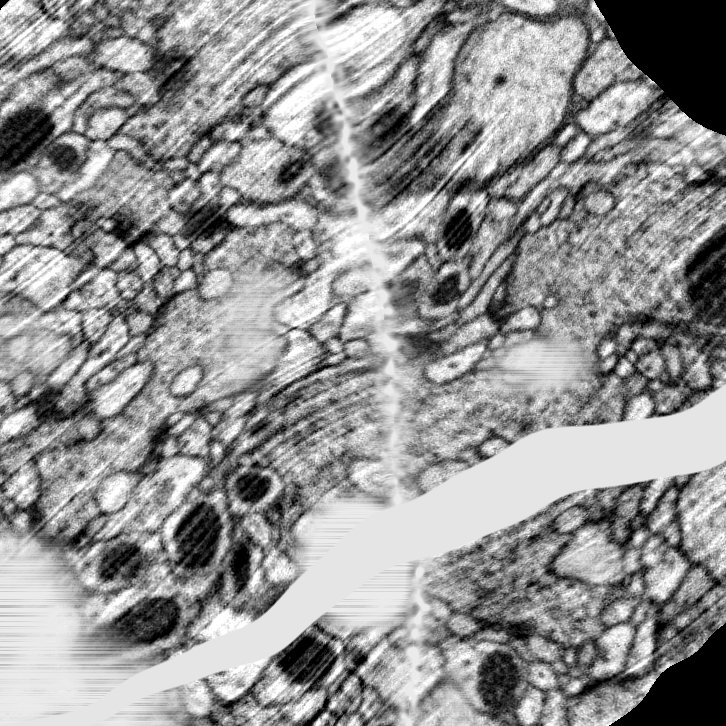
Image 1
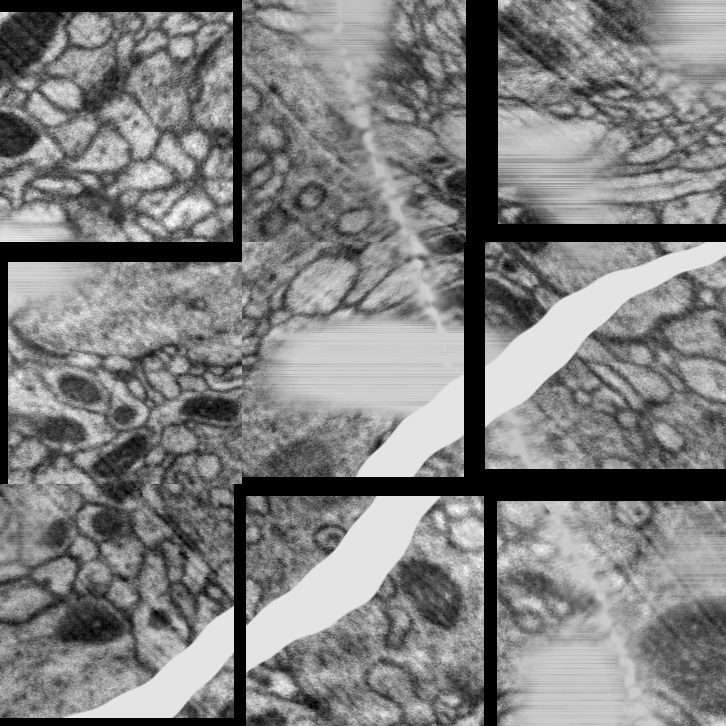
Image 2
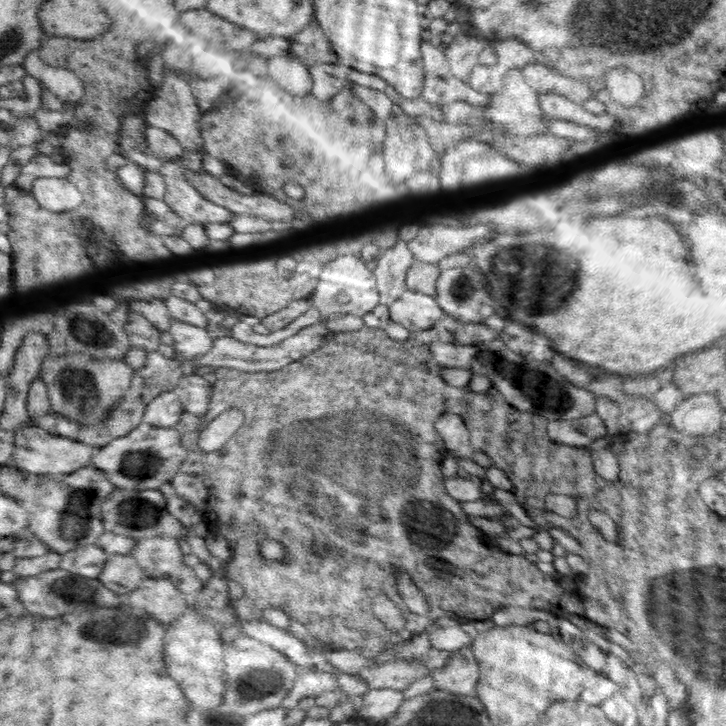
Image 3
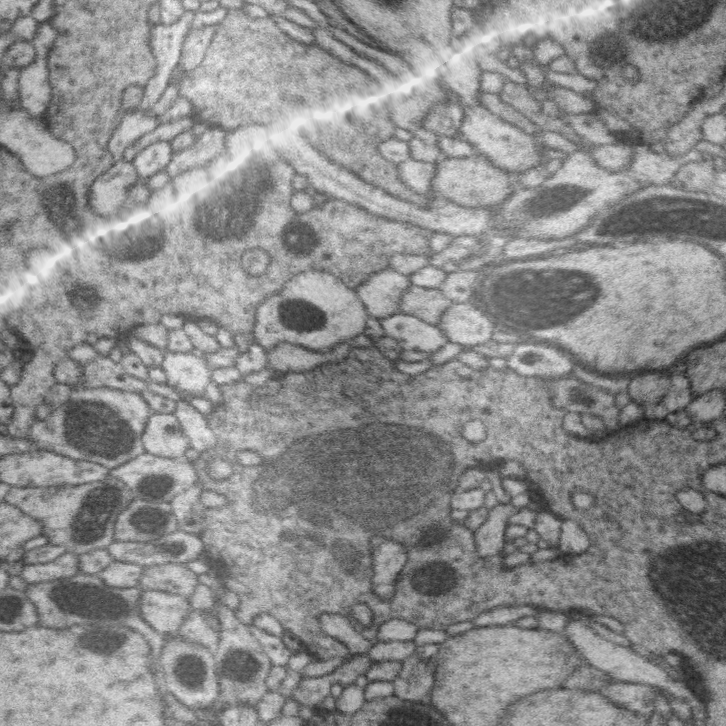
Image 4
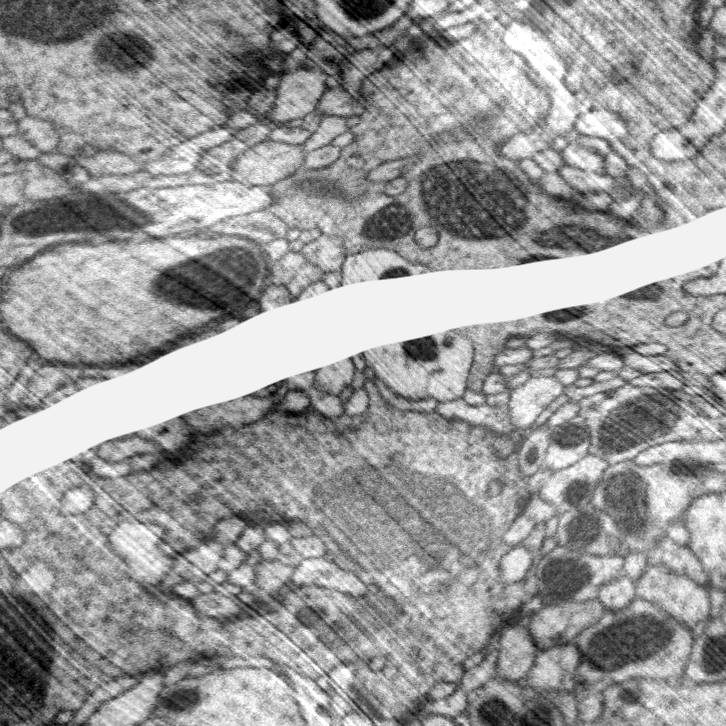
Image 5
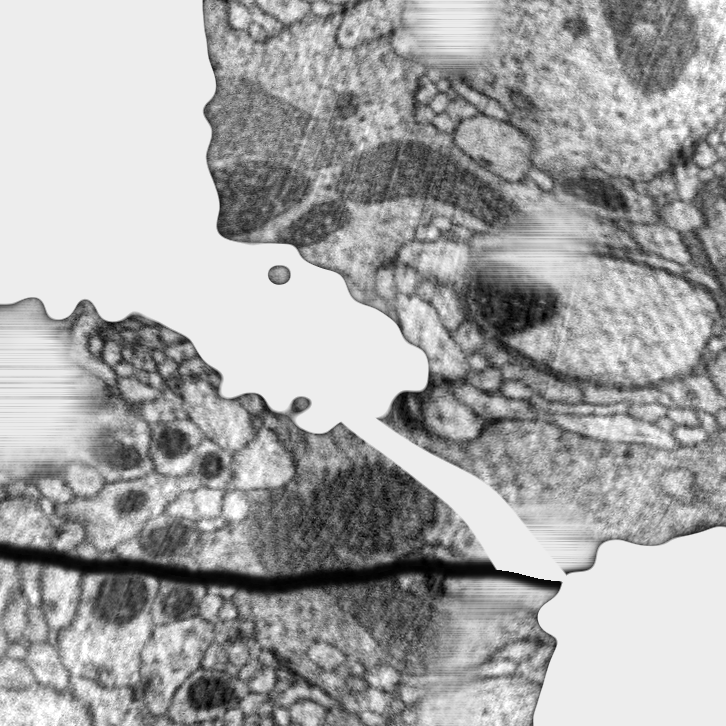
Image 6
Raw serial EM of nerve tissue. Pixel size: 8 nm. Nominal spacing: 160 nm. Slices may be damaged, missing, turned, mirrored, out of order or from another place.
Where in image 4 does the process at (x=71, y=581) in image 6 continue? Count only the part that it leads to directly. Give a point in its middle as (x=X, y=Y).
(x=66, y=567)

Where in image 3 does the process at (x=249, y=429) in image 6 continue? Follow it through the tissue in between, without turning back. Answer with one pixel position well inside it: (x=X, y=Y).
(x=192, y=341)

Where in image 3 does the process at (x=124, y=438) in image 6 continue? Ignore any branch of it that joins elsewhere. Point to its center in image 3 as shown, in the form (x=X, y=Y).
(x=90, y=391)

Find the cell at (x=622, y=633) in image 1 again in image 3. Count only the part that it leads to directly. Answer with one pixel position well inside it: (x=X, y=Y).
(x=379, y=705)

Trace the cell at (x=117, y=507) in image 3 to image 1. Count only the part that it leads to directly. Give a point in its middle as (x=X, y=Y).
(x=311, y=704)

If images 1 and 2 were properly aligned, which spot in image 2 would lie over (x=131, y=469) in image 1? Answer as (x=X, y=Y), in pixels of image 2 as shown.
(x=131, y=343)

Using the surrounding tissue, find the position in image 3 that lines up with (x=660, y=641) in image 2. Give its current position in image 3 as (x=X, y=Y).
(x=659, y=611)

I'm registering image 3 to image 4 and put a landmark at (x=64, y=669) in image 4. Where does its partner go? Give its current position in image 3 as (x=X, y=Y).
(x=68, y=668)

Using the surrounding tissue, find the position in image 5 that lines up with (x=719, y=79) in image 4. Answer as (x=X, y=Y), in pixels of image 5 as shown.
(x=0, y=74)

